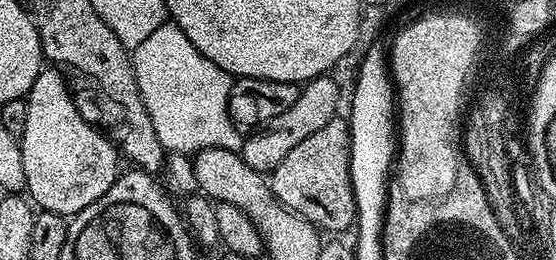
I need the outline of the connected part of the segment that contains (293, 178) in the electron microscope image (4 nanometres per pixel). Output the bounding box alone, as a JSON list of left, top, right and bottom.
[270,116,356,235]

